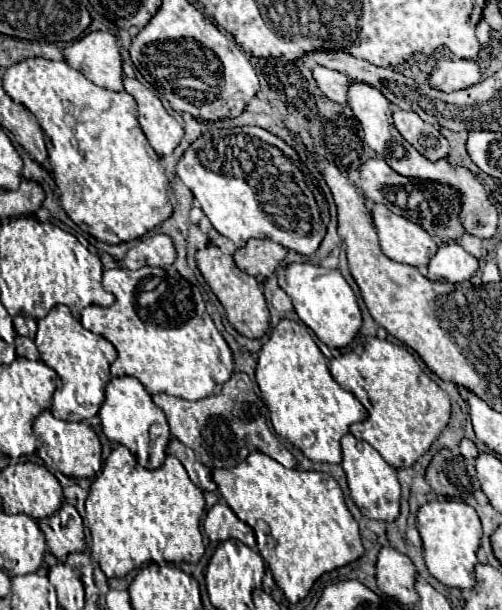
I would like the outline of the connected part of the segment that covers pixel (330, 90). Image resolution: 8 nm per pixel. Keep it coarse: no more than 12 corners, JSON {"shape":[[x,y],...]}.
{"shape":[[315,66],[313,78],[327,98],[347,104],[347,76]]}

